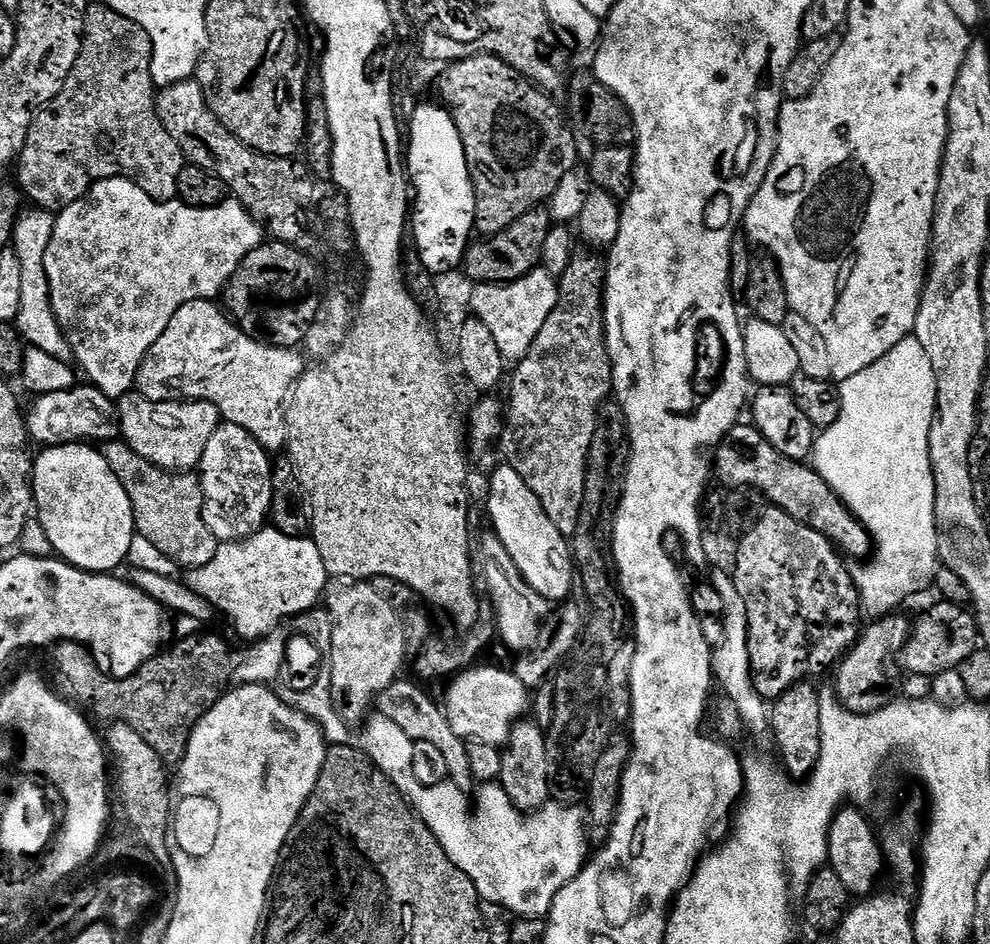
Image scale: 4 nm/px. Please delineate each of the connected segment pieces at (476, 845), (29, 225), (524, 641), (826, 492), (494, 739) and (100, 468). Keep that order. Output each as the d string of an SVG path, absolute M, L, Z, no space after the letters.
M372 714L363 721L364 733L360 736L358 747L367 754L369 760L394 782L399 792L404 793L408 803L412 805L417 816L426 822L426 826L438 838L438 842L446 850L446 854L455 864L471 878L476 887L476 893L481 901L492 904L501 904L513 917L535 916L547 917L552 908L554 898L576 875L586 863L584 856L584 840L586 844L586 816L576 808L563 808L560 804L549 802L543 809L531 814L519 812L510 802L506 790L499 783L488 782L476 796L476 809L472 812L472 820L464 809L465 798L460 789L451 782L438 786L423 788L416 781L412 773L412 746L413 740L403 733L401 727L396 726L390 719L379 714Z
M46 210L31 211L26 215L23 213L17 219L12 235L12 251L19 261L22 276L21 299L14 326L31 347L38 348L64 363L71 363L74 358L72 348L53 314L49 298L49 282L45 274L45 252L50 238L53 237L55 215Z
M485 530L481 534L480 545L477 548L475 545L474 548L474 564L479 575L480 572L484 575L484 584L488 587L488 596L492 599L490 604L494 609L499 643L502 642L506 647L520 652L516 654L527 653L527 648L534 647L533 649L535 649L541 643L541 641L539 642L540 616L536 613L535 606L532 605L533 597L530 595L528 585L517 575L510 554L506 554L506 546L502 546L502 542L495 532Z
M740 422L731 428L727 436L716 445L714 455L714 476L724 483L725 489L756 488L771 507L782 509L790 514L790 518L825 536L845 557L869 555L872 535L840 501L838 494L830 490L816 469L807 463L778 454L778 450L774 450L774 446L770 446L770 442L766 442L766 438L762 438L760 431L751 423Z
M478 665L463 669L449 681L442 709L454 734L463 740L500 748L507 745L515 724L529 713L532 696L511 669Z
M91 443L58 444L41 452L44 453L32 460L32 499L35 519L45 531L51 551L84 572L115 573L132 548L132 536L137 535L134 510L122 482L114 478L103 451Z

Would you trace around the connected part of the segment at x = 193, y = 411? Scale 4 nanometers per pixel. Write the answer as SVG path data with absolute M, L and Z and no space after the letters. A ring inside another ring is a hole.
M129 394L121 396L118 401L118 432L123 443L128 444L130 450L134 450L134 454L146 458L146 462L168 472L188 474L199 469L206 442L210 442L210 434L214 434L221 422L220 411L205 400L147 400L145 396Z

